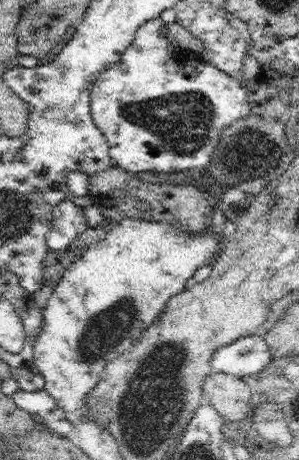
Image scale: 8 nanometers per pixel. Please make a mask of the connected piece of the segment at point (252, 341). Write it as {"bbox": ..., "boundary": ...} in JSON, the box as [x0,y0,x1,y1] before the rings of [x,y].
{"bbox":[211,336,272,377],"boundary":[[[263,336],[243,337],[216,350],[211,366],[213,371],[243,377],[262,372],[272,359]]]}

